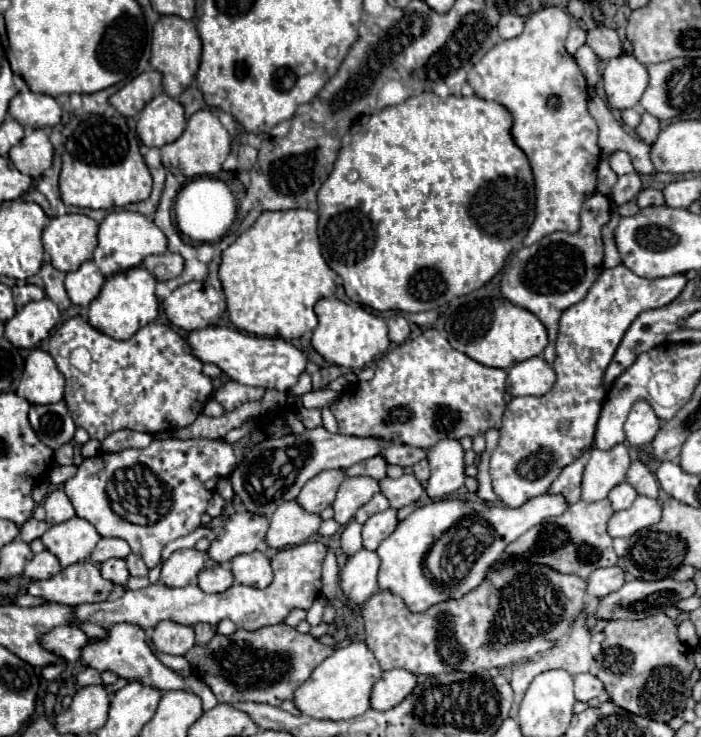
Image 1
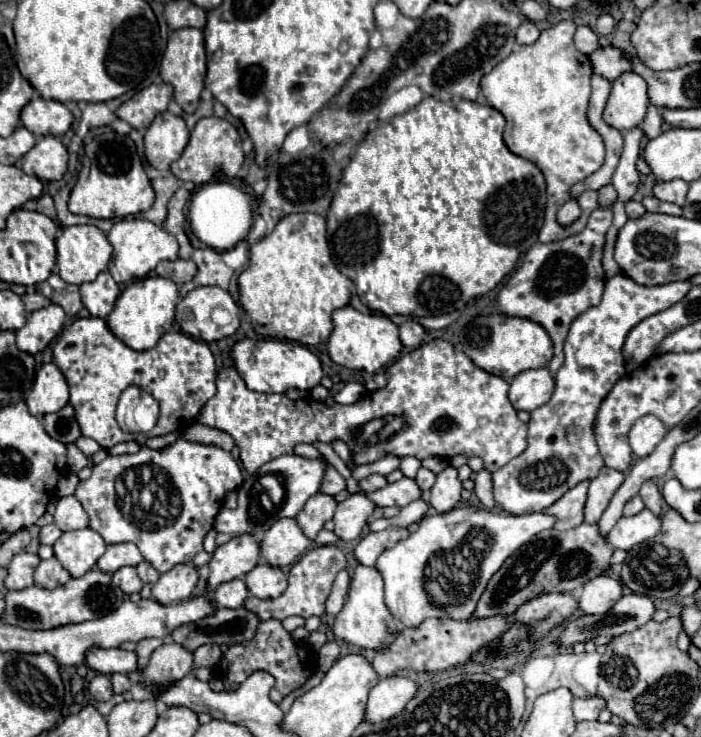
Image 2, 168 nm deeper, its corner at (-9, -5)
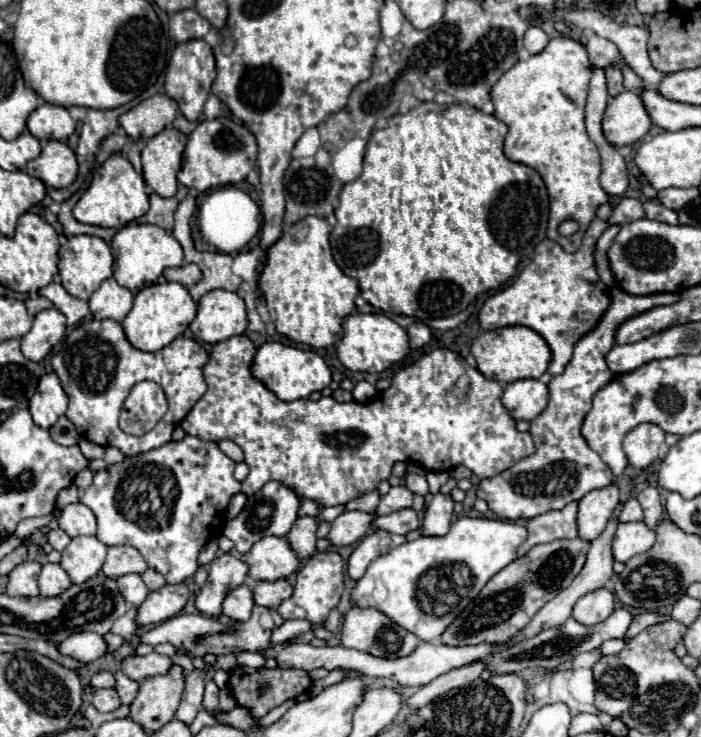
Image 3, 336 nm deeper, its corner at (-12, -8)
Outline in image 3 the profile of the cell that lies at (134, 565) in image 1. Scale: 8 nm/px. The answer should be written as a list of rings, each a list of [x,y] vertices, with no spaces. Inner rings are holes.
[[[146,570],[144,574],[142,574],[142,580],[146,582],[146,586],[150,588],[150,590],[156,590],[156,588],[162,588],[164,584],[166,584],[166,578],[164,576],[160,576],[156,570]]]

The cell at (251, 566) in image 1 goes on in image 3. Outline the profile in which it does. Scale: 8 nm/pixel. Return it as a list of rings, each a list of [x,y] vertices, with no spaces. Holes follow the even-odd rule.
[[[258,580],[252,586],[254,592],[254,602],[258,606],[266,606],[266,608],[278,608],[282,600],[292,596],[292,586],[288,580],[276,580],[276,582],[266,582],[266,580]]]

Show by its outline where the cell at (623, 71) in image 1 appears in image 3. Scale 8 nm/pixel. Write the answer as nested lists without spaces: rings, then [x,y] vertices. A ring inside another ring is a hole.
[[[624,90],[614,96],[602,120],[604,136],[614,146],[630,146],[644,138],[650,130],[650,116],[642,96],[634,90]]]

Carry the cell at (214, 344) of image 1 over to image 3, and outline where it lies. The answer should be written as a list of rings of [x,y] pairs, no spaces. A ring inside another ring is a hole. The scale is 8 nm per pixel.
[[[266,342],[256,350],[252,362],[252,376],[258,378],[268,390],[272,390],[280,400],[308,398],[308,394],[326,388],[332,380],[326,362],[316,352],[284,346],[280,342]]]

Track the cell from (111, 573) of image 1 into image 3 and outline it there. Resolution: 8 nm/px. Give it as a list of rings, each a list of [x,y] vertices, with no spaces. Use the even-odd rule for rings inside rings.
[[[124,574],[120,576],[118,580],[118,588],[120,588],[120,594],[124,596],[124,600],[132,606],[140,606],[146,596],[148,596],[148,588],[146,584],[140,580],[140,574]]]

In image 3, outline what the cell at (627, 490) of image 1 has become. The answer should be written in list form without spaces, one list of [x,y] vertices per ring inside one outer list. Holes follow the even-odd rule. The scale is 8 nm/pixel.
[[[630,498],[624,502],[624,508],[620,512],[620,522],[634,522],[634,520],[642,520],[644,518],[644,512],[642,512],[642,506],[636,498]]]

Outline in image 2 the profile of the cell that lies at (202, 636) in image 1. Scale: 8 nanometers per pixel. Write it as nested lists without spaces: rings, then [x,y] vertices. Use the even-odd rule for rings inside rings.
[[[203,645],[193,653],[193,669],[197,667],[215,667],[221,659],[221,649],[217,645]]]

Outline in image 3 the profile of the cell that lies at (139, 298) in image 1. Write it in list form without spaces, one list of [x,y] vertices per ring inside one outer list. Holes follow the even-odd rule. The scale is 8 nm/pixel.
[[[160,280],[160,282],[154,282],[142,288],[136,294],[132,310],[122,320],[122,328],[124,328],[128,342],[134,348],[144,350],[144,352],[156,352],[168,346],[174,338],[178,338],[188,328],[188,324],[194,320],[194,316],[196,316],[196,302],[190,298],[186,286],[178,282]]]

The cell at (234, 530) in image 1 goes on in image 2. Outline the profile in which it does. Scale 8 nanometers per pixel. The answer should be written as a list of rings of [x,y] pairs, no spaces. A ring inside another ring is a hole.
[[[239,535],[219,545],[209,561],[211,575],[207,579],[207,591],[215,591],[221,583],[247,575],[257,565],[259,557],[259,543],[253,535]]]

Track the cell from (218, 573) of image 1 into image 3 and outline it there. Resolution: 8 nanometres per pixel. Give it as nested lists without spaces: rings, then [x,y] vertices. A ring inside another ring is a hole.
[[[242,584],[242,586],[234,588],[232,592],[228,592],[228,596],[224,598],[224,604],[222,604],[222,612],[230,620],[248,620],[252,606],[254,606],[252,590],[246,584]]]

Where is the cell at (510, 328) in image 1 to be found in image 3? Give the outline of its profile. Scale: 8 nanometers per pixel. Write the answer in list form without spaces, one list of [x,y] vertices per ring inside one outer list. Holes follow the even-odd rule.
[[[504,326],[504,328],[482,332],[472,342],[470,352],[476,358],[478,370],[486,378],[506,382],[506,384],[520,378],[540,378],[548,370],[548,364],[552,358],[552,352],[546,340],[538,332],[526,326]]]

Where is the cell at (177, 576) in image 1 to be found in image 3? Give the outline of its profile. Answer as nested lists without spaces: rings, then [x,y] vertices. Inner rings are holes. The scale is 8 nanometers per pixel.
[[[184,582],[180,584],[166,584],[160,590],[154,590],[148,594],[148,598],[138,606],[136,614],[136,624],[146,626],[146,624],[158,624],[164,622],[176,614],[182,612],[190,598],[190,590]]]

